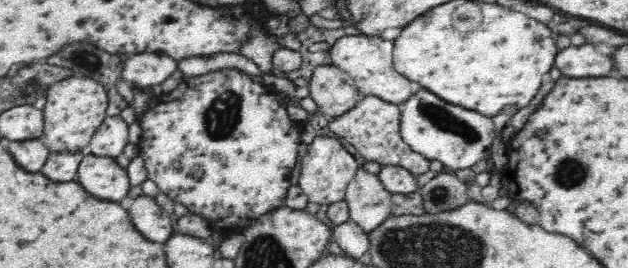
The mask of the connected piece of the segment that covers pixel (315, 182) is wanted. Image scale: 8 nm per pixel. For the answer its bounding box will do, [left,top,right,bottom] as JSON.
[298,136,358,204]

